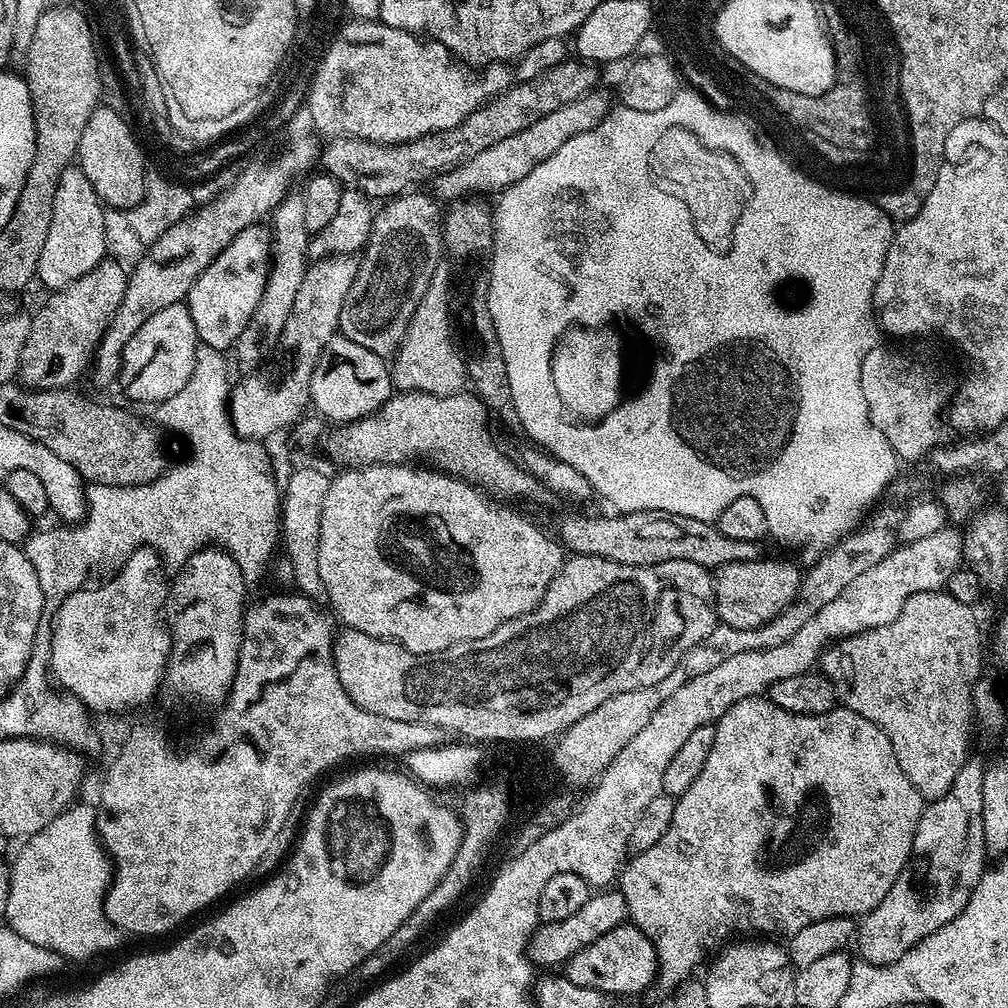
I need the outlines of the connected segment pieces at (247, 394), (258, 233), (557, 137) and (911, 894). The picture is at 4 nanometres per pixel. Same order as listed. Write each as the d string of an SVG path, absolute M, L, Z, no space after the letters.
M355 255L328 256L311 263L302 278L302 286L298 286L298 294L294 298L294 306L286 318L286 326L280 335L278 353L280 352L280 364L273 366L269 372L264 370L252 370L240 381L233 383L230 388L230 415L234 430L242 438L247 440L267 441L267 436L280 432L283 428L291 429L300 423L309 411L312 395L310 394L310 378L314 374L314 366L318 366L320 355L324 352L326 342L330 342L332 336L337 335L342 314L342 302L346 302L346 294L350 294L350 286L358 274L360 265Z
M263 223L251 224L233 238L230 246L202 270L202 274L188 291L186 301L199 343L221 350L235 345L238 334L246 330L246 322L262 302L262 290L268 281L268 266L272 258L272 233Z
M600 90L588 92L582 98L574 102L566 102L558 106L558 110L546 114L546 118L538 118L534 126L526 126L526 130L518 130L518 134L510 134L510 138L502 138L502 142L494 142L487 150L482 150L482 154L474 154L464 164L452 168L449 172L441 172L435 177L436 192L434 196L437 201L460 202L465 198L476 198L480 192L493 192L499 194L504 189L514 186L514 182L522 182L538 162L546 162L550 154L558 150L558 146L563 146L565 142L570 142L574 134L586 134L586 130L594 130L598 122L602 122L610 111L610 103Z
M969 758L958 770L954 786L942 798L925 803L924 813L912 843L912 856L902 874L890 886L886 898L874 906L858 924L855 947L860 947L859 959L871 964L898 962L906 950L918 946L922 938L942 930L946 922L958 918L974 894L974 886L986 870L984 835L982 834L982 778L985 765Z

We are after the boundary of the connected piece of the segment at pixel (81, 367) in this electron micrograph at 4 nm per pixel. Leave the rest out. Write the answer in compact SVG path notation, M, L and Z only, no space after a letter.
M106 258L90 274L82 274L78 282L53 291L44 308L34 312L26 346L22 346L22 358L18 365L19 383L29 390L42 388L66 388L91 365L100 339L110 326L118 306L122 306L122 294L126 294L128 272L119 260Z

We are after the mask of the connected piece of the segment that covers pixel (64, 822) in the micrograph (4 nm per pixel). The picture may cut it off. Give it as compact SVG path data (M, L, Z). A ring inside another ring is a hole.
M73 803L62 814L58 814L58 818L54 818L54 822L50 822L50 826L42 826L42 830L38 830L38 834L27 837L21 843L24 845L21 846L20 853L16 856L16 861L11 861L10 864L8 897L5 902L5 912L2 915L7 927L12 928L22 938L26 938L26 942L34 942L34 946L42 946L46 950L56 952L68 962L72 962L72 960L88 960L91 956L98 955L99 952L108 952L122 939L120 929L114 927L104 913L104 895L108 893L108 889L112 883L114 869L108 853L104 851L104 845L101 844L99 836L96 835L96 808L93 805L80 803Z

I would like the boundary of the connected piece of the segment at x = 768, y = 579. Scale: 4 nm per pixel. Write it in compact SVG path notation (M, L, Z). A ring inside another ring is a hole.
M778 560L730 562L714 572L714 599L719 623L729 624L743 632L751 632L769 624L774 617L792 607L800 595L801 569Z

